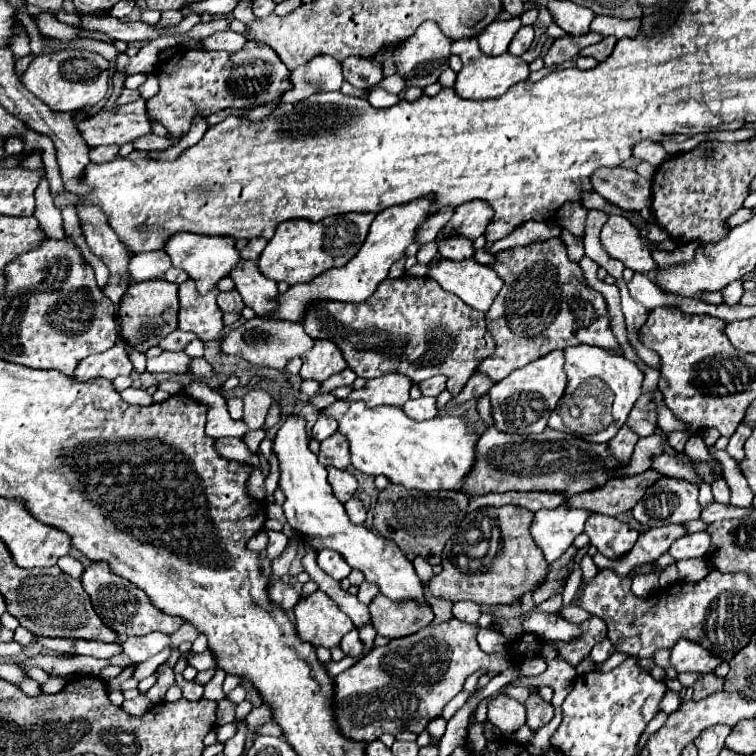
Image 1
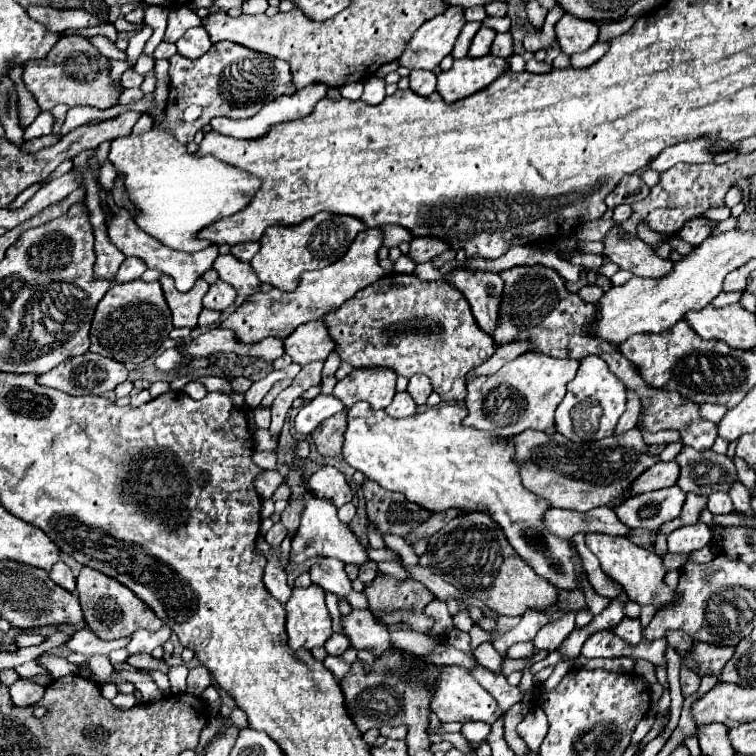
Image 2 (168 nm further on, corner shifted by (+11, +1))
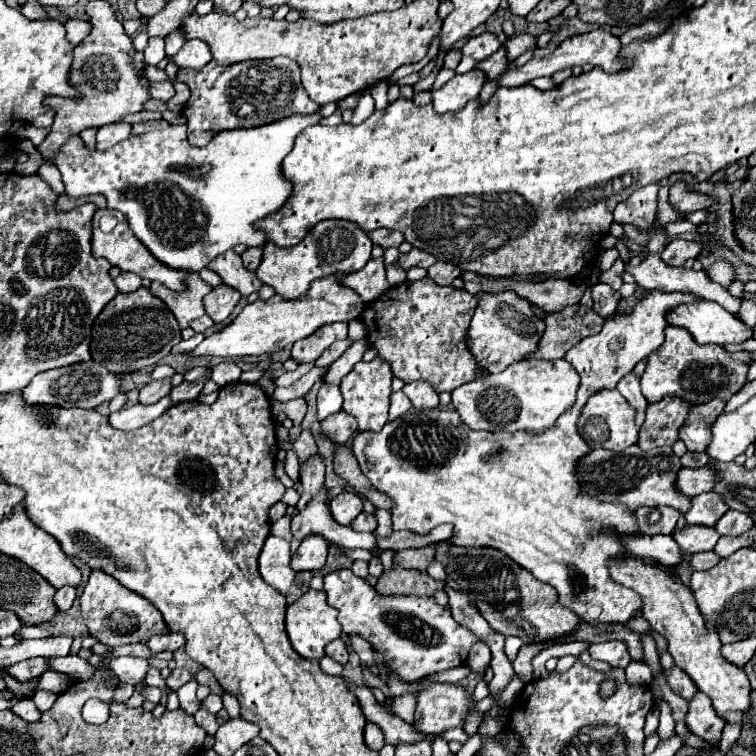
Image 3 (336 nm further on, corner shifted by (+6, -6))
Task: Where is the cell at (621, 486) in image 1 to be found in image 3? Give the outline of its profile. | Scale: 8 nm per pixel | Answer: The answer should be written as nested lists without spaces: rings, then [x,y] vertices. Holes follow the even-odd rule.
[[[705,466],[705,468],[695,468],[695,470],[691,470],[691,468],[683,468],[681,472],[679,472],[679,476],[677,476],[677,490],[679,492],[685,492],[687,496],[699,496],[699,494],[703,494],[703,492],[709,492],[709,490],[713,490],[713,484],[719,480],[717,478],[719,474],[713,470],[713,468],[709,468],[709,466]]]

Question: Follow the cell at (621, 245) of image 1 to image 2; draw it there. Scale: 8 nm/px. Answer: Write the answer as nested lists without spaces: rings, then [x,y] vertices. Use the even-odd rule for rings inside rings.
[[[614,225],[606,237],[604,243],[604,255],[616,263],[620,269],[628,269],[634,275],[640,277],[660,277],[672,269],[670,259],[660,259],[650,245],[640,241],[636,235],[622,237],[618,231],[618,225]]]

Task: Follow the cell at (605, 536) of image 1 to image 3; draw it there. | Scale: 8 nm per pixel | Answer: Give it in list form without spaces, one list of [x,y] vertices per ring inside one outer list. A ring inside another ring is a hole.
[[[617,558],[611,564],[611,576],[615,582],[629,586],[631,590],[643,596],[643,618],[649,620],[653,630],[667,640],[667,650],[683,672],[689,674],[697,690],[705,692],[717,714],[723,718],[727,712],[745,712],[751,706],[751,686],[743,668],[727,662],[721,656],[721,642],[715,630],[707,628],[703,614],[699,612],[695,598],[687,586],[681,584],[669,572],[663,572],[657,566],[647,566],[641,560]]]

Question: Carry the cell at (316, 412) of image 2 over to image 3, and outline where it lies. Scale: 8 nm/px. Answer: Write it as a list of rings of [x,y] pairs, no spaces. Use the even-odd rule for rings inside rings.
[[[323,380],[321,388],[319,388],[319,394],[317,394],[317,404],[319,404],[319,412],[317,412],[319,420],[325,420],[327,416],[331,416],[331,412],[339,412],[341,404],[343,404],[339,386]]]

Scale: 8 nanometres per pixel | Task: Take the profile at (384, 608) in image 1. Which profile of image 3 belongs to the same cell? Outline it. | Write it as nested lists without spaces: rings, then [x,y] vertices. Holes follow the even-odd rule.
[[[393,566],[381,574],[375,588],[383,596],[393,596],[393,594],[433,596],[433,592],[441,590],[443,586],[445,586],[445,582],[431,578],[423,570],[407,570],[401,566]]]

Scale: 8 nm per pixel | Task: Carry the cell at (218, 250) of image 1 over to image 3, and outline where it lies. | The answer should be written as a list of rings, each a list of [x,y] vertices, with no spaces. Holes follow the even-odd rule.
[[[105,208],[97,210],[93,216],[93,238],[91,238],[91,254],[95,258],[109,260],[111,266],[117,266],[123,272],[133,272],[145,280],[157,280],[165,284],[169,290],[181,290],[185,288],[183,280],[189,272],[173,272],[171,268],[165,268],[159,260],[153,258],[153,254],[129,232],[129,226],[125,224],[125,216],[117,210]]]

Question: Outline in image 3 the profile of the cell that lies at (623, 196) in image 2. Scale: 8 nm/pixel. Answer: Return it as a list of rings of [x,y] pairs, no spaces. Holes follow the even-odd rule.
[[[649,184],[633,192],[629,200],[621,202],[615,208],[615,222],[633,224],[639,226],[639,230],[649,230],[657,214],[657,188],[657,184]]]

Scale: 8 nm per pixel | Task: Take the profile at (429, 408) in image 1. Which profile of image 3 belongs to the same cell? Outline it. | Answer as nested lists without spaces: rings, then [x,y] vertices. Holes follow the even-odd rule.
[[[403,392],[391,394],[391,408],[389,408],[389,420],[395,420],[397,416],[403,416],[411,408],[411,400]]]

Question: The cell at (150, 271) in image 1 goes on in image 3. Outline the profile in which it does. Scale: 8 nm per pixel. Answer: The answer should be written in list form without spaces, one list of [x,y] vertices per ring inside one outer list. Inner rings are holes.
[[[121,272],[113,282],[115,282],[115,286],[117,286],[119,292],[135,292],[137,288],[141,288],[141,278],[133,276],[129,272],[127,274]]]

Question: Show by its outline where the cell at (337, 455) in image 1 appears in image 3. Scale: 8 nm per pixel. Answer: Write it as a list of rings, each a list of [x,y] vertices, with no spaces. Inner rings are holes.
[[[341,410],[321,422],[321,432],[331,442],[343,446],[357,432],[357,420],[355,420],[355,416]]]

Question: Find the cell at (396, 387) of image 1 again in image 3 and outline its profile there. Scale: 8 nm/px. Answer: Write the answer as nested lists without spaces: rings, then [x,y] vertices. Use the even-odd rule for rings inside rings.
[[[379,356],[371,362],[357,362],[353,370],[341,380],[341,394],[343,394],[343,410],[353,414],[359,422],[359,430],[379,432],[387,422],[389,410],[389,396],[391,396],[391,364],[381,360]]]

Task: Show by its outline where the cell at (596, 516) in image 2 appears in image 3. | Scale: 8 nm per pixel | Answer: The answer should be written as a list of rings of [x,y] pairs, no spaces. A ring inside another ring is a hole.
[[[639,536],[639,538],[625,538],[623,542],[629,548],[629,552],[637,556],[651,556],[667,566],[681,564],[685,556],[671,536]]]

